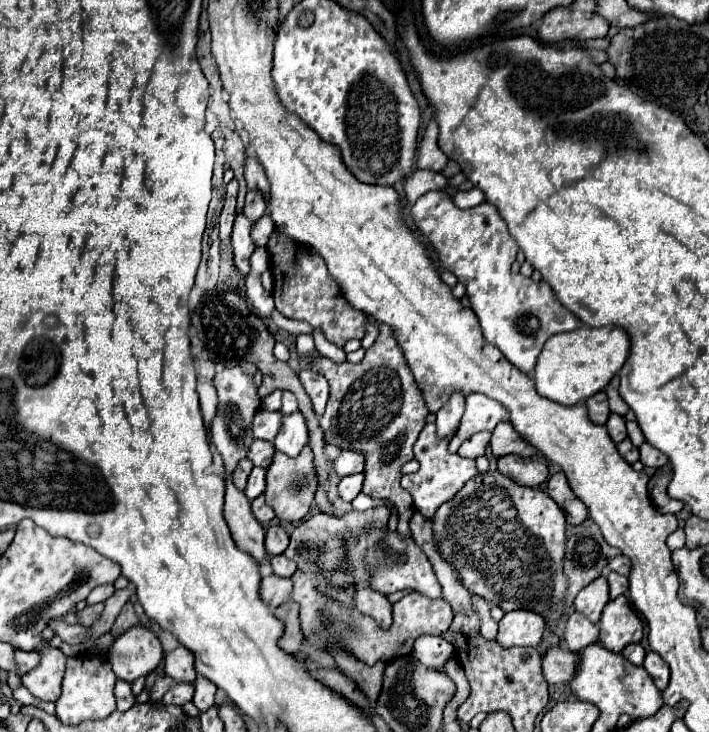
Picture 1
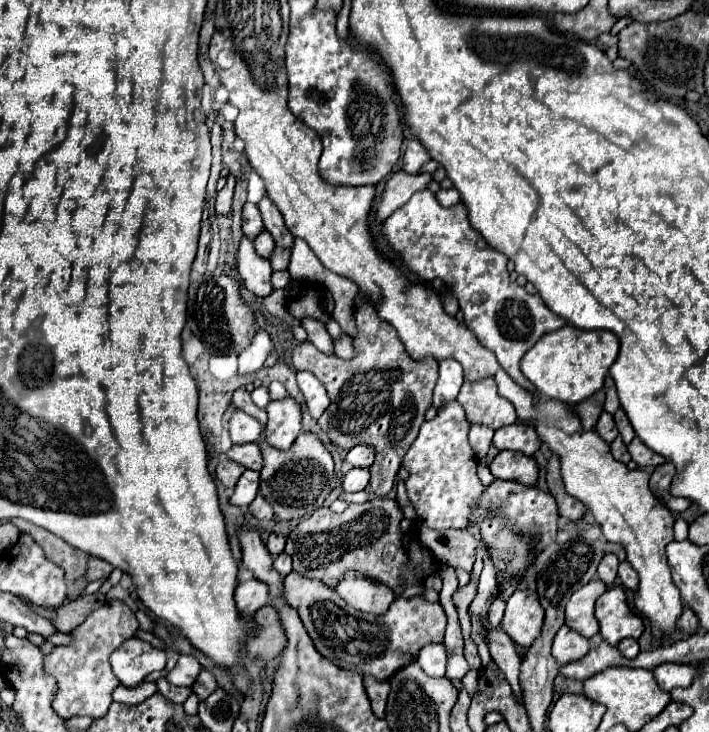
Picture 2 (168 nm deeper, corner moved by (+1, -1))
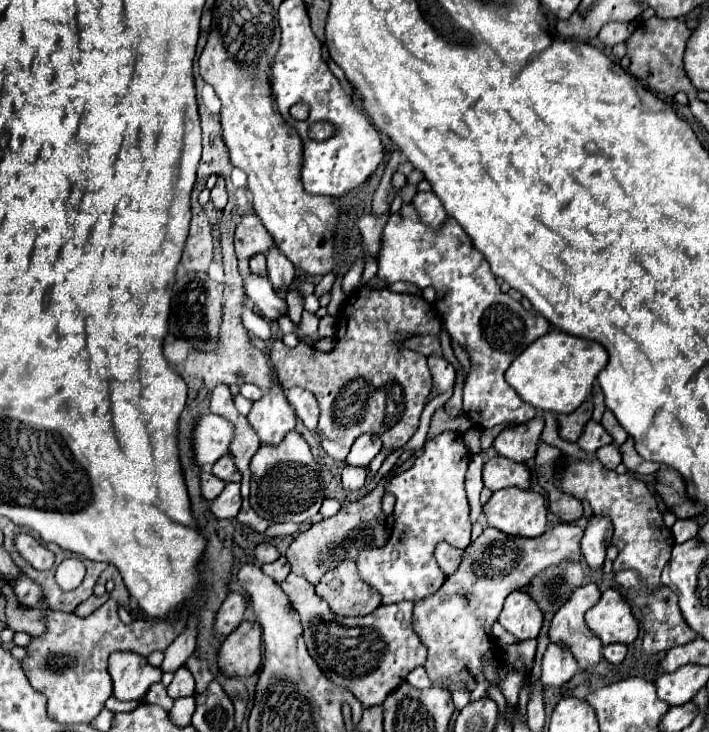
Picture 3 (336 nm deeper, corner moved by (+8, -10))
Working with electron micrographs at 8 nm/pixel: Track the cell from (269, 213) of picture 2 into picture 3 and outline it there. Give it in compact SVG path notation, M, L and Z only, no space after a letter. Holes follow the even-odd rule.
M276 245L268 251L266 259L268 259L268 281L272 283L274 291L286 291L296 277L294 265L280 253Z

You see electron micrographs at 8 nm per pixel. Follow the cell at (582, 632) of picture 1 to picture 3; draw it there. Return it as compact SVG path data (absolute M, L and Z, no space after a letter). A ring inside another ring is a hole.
M550 643L542 659L540 681L544 687L560 687L568 683L578 673L578 663L574 655L562 645Z

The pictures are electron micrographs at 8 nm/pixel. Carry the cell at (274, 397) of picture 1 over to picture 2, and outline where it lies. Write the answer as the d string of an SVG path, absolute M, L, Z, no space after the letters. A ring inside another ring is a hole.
M257 386L253 392L251 392L251 398L253 402L259 406L259 408L267 408L267 404L271 402L271 396L269 396L269 390L265 386Z

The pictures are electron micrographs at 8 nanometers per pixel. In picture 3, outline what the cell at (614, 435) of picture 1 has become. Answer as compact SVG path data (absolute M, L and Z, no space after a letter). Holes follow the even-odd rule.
M592 419L586 423L586 427L584 427L584 431L582 431L580 439L578 439L580 449L584 449L588 455L594 455L600 447L610 445L610 443L612 443L612 437L608 435L608 431L600 423L596 423Z

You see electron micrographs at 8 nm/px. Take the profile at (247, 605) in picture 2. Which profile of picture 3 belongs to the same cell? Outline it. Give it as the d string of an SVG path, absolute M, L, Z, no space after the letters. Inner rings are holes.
M228 593L228 597L224 599L224 603L216 613L214 633L218 637L230 635L242 623L244 611L246 611L246 599L240 593Z

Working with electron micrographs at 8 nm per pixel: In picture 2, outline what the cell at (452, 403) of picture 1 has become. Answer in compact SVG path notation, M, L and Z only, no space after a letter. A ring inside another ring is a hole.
M455 360L439 362L439 380L437 380L435 394L433 394L433 406L439 410L439 406L443 406L443 402L457 400L461 384L463 384L463 370L461 370L459 362L455 362Z

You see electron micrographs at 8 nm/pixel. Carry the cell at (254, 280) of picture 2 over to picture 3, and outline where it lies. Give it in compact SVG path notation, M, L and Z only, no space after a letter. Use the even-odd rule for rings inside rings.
M250 275L248 279L244 279L244 289L246 289L246 295L254 301L254 305L262 311L262 315L266 319L278 319L278 317L286 315L286 311L288 311L286 301L274 293L274 289L266 277Z

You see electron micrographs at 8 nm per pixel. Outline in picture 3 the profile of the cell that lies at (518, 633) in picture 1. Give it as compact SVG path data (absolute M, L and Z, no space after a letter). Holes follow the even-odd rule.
M514 591L506 597L498 623L518 641L534 639L542 627L542 611L526 591Z

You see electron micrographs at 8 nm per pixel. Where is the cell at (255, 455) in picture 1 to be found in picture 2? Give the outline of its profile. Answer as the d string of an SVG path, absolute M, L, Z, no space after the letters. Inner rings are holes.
M233 444L227 452L229 460L249 468L249 470L261 470L263 468L263 456L261 448L257 444Z

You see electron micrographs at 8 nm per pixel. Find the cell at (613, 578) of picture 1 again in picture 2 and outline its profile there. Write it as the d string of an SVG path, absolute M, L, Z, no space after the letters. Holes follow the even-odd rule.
M607 554L607 556L601 560L601 564L599 564L597 574L599 574L599 578L601 578L609 588L613 586L615 578L617 578L617 566L619 566L619 560L617 560L615 554Z

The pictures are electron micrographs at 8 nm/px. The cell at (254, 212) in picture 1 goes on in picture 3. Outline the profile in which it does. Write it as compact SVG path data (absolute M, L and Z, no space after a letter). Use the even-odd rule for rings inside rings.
M244 215L236 229L236 257L250 259L258 253L268 253L274 239L268 235L266 227L256 215Z

